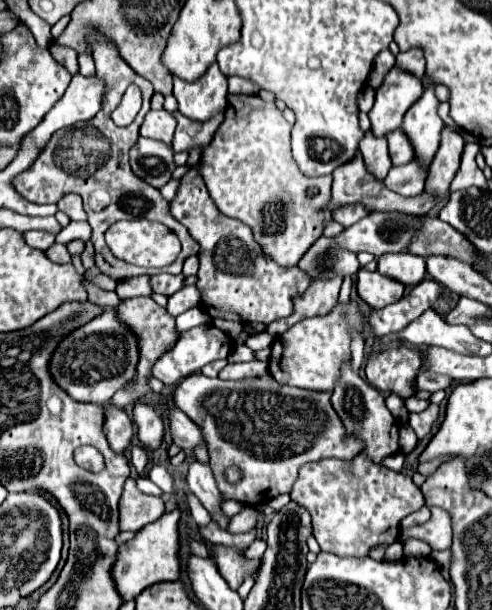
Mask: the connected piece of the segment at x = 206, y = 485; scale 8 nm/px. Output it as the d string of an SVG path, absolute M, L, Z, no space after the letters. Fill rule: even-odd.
M193 462L189 466L189 474L187 474L187 484L189 484L189 490L201 500L201 504L205 506L205 510L209 512L211 520L221 528L221 530L227 530L227 524L229 524L229 516L225 516L225 512L221 510L221 502L223 502L223 496L215 484L215 478L213 478L213 472L209 466L203 466L201 462Z

